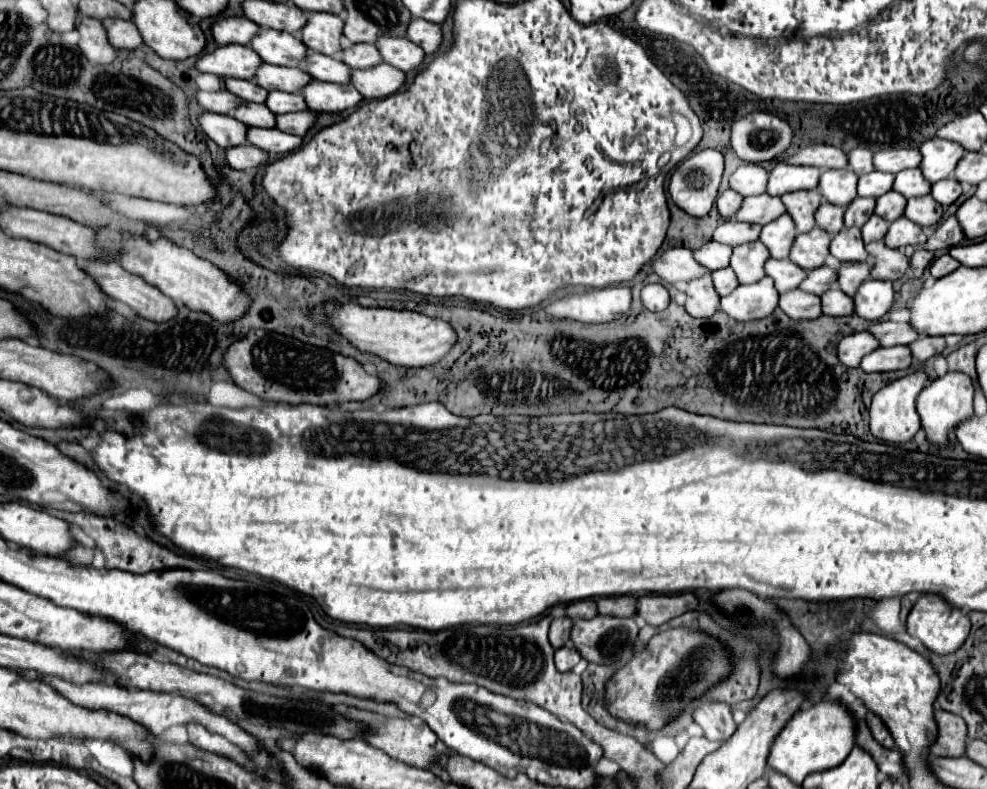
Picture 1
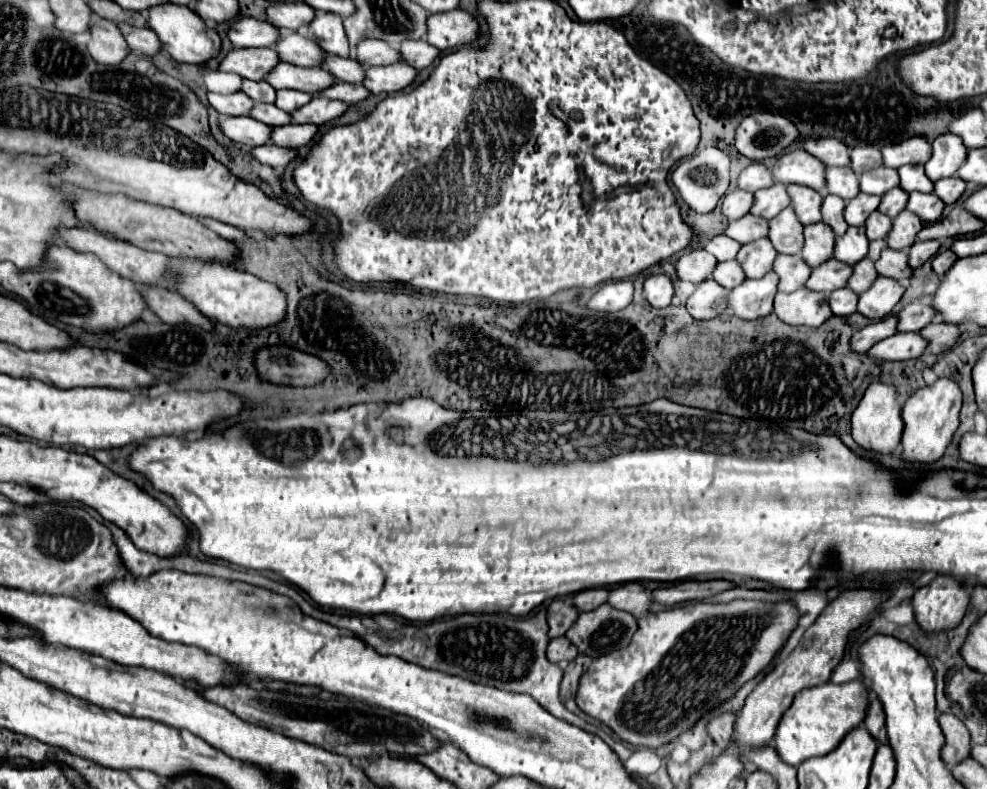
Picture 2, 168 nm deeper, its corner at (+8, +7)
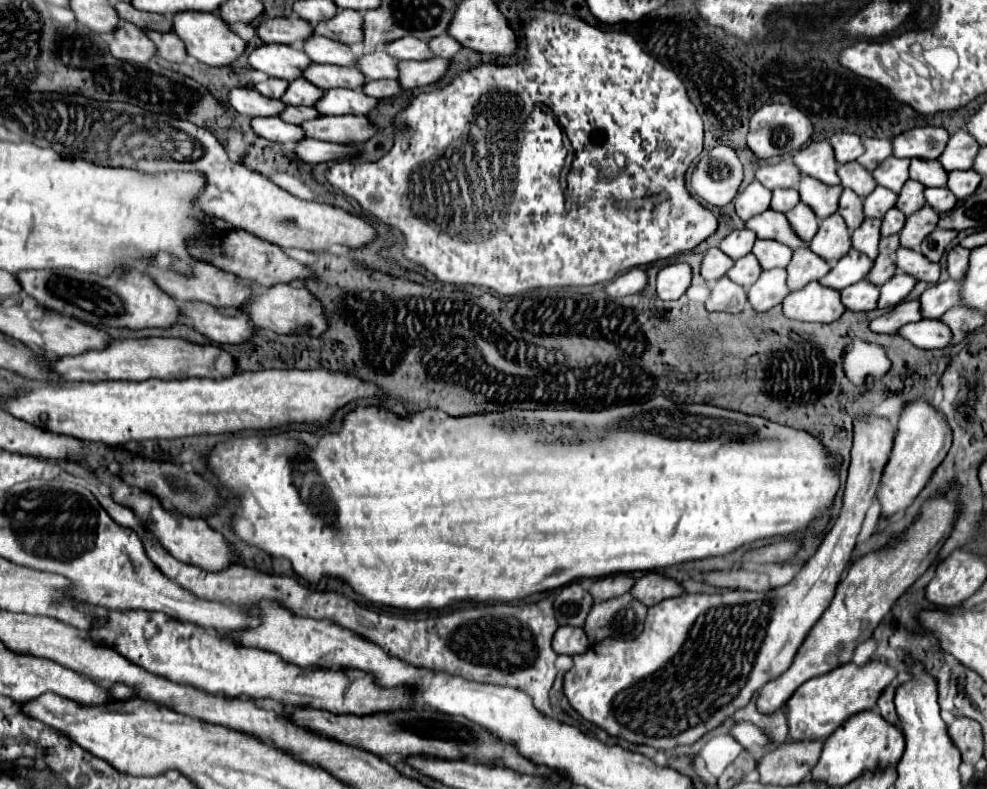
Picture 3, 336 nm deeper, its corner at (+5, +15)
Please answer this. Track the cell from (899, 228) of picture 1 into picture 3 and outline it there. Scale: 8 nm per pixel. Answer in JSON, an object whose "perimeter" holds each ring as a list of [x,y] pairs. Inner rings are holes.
{"perimeter":[[[929,205],[921,207],[915,215],[909,215],[905,221],[905,227],[901,229],[901,247],[915,249],[921,245],[921,241],[937,227],[939,213],[931,209]]]}

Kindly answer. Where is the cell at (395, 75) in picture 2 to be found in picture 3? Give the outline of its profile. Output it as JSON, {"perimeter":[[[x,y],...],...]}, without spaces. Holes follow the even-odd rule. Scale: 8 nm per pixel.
{"perimeter":[[[425,59],[425,61],[397,61],[399,85],[403,89],[423,87],[439,81],[447,69],[447,59]]]}

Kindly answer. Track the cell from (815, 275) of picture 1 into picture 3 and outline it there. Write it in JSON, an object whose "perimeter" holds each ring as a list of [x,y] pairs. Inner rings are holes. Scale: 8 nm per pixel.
{"perimeter":[[[851,249],[847,255],[843,255],[839,261],[833,263],[831,271],[819,279],[819,283],[823,287],[841,291],[861,279],[865,279],[867,269],[871,269],[873,261],[869,261],[869,257],[863,257],[863,253]]]}

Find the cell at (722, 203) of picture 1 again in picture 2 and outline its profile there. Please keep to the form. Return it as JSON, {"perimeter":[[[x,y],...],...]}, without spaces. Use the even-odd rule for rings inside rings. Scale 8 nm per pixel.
{"perimeter":[[[736,189],[732,193],[728,193],[724,199],[722,199],[722,213],[734,221],[734,219],[740,219],[744,215],[750,213],[752,209],[752,201],[754,201],[754,193],[748,193],[748,191],[742,191],[742,189]]]}

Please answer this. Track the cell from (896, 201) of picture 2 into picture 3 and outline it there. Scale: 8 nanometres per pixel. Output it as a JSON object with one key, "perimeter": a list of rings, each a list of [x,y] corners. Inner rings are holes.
{"perimeter":[[[907,181],[899,193],[899,199],[897,199],[897,209],[903,211],[905,215],[911,215],[915,213],[917,209],[921,209],[925,205],[925,197],[923,197],[923,185],[919,185],[917,181]]]}

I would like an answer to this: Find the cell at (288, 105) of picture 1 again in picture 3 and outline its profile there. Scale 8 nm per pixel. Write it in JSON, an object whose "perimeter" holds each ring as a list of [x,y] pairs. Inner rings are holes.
{"perimeter":[[[299,77],[299,79],[289,83],[281,101],[285,105],[315,105],[315,101],[319,101],[321,95],[323,95],[323,91],[319,87],[315,87],[307,79]]]}

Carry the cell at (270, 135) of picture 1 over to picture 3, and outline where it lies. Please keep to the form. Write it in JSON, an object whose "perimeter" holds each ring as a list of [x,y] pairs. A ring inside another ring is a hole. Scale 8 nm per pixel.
{"perimeter":[[[341,115],[341,117],[317,117],[303,121],[301,129],[309,139],[331,141],[331,143],[361,143],[375,135],[375,127],[369,125],[367,117]]]}

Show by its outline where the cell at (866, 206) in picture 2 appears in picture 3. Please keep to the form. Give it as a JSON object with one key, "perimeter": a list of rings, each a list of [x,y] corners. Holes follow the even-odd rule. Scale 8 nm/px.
{"perimeter":[[[875,187],[875,191],[863,199],[865,217],[877,217],[877,219],[881,219],[883,213],[887,213],[887,209],[895,207],[895,201],[897,201],[897,195],[891,189]]]}

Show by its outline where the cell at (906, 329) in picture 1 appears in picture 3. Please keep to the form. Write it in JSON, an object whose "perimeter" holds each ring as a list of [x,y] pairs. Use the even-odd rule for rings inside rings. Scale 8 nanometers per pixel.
{"perimeter":[[[947,279],[945,283],[931,285],[919,297],[921,303],[921,317],[923,319],[939,319],[947,309],[959,303],[959,283]]]}

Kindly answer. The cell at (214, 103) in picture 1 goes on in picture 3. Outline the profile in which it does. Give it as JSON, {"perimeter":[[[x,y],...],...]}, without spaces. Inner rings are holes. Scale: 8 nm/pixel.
{"perimeter":[[[231,89],[229,91],[229,105],[245,117],[271,117],[271,115],[279,115],[285,105],[277,99],[269,99],[263,97],[259,91],[255,89]]]}

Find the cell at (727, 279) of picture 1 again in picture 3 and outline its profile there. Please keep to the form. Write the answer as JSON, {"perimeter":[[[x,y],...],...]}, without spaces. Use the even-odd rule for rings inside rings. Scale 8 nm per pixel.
{"perimeter":[[[749,253],[733,263],[733,267],[727,271],[727,277],[747,289],[747,285],[753,285],[757,281],[759,273],[761,273],[761,267],[759,267],[755,255]]]}

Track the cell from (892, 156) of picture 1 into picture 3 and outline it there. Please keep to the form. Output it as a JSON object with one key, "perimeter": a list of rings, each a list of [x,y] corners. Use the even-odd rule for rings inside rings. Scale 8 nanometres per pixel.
{"perimeter":[[[915,127],[893,139],[895,157],[919,157],[919,159],[937,159],[947,145],[949,133],[941,127]]]}

